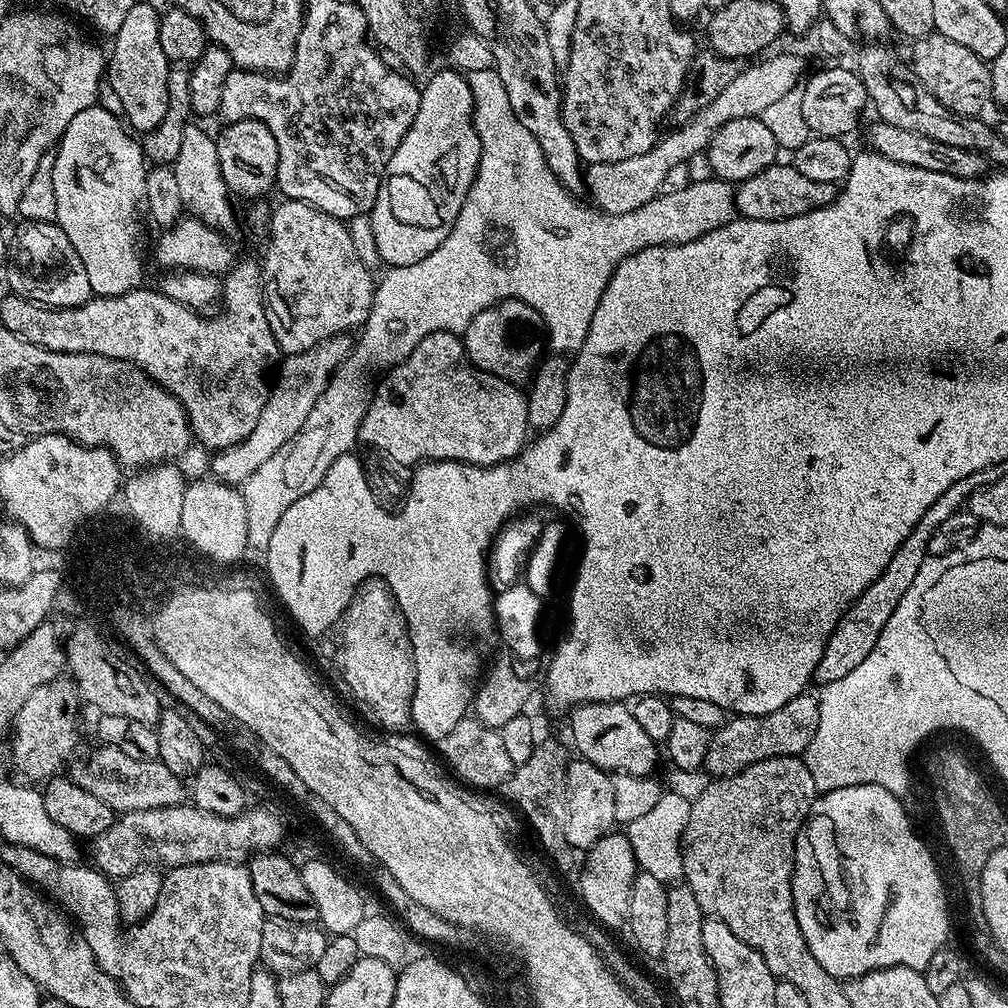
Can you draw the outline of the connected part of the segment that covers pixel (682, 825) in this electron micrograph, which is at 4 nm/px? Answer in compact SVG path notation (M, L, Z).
M665 791L655 806L643 818L634 818L626 825L626 835L632 841L632 851L636 853L639 871L658 878L665 886L672 886L684 874L684 831L690 822L692 800L680 792Z

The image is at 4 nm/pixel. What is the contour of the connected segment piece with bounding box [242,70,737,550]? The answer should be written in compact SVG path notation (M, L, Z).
M474 70L467 73L467 78L472 91L472 124L480 139L480 164L466 194L466 202L462 202L462 210L438 250L430 250L422 262L389 267L381 280L379 277L376 292L372 295L372 309L358 332L360 340L358 336L350 355L328 380L326 390L322 390L318 402L314 402L314 410L310 410L306 422L302 422L302 430L298 430L298 434L294 434L294 438L290 438L280 450L270 454L270 458L266 458L266 462L244 480L242 491L246 502L249 549L267 549L270 534L274 534L274 526L278 526L278 518L282 518L286 509L298 502L302 494L310 494L310 490L326 478L326 470L330 470L339 456L349 455L355 449L352 447L357 447L360 423L372 403L378 377L401 364L422 338L435 332L463 334L472 319L490 305L500 300L521 300L534 306L544 319L547 347L556 354L575 354L583 346L594 310L598 310L598 302L624 257L650 246L697 240L702 234L729 224L737 215L733 185L727 180L711 178L690 182L682 190L674 190L674 194L660 192L629 213L592 217L576 202L577 197L560 185L542 154L542 146L538 146L538 138L518 122L518 114L514 114L510 97L506 95L506 86L502 86L502 78L498 78L496 71Z

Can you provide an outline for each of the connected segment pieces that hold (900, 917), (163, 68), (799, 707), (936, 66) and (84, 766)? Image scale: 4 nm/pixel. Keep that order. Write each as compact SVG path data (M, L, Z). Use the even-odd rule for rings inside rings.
M873 784L862 786L842 786L838 790L830 790L817 795L814 811L800 827L796 835L794 850L794 866L792 867L792 897L794 898L794 914L798 918L798 926L802 926L802 938L806 938L806 946L810 946L810 954L818 958L818 963L830 974L834 974L841 982L855 980L879 968L890 966L906 966L923 970L930 958L938 949L945 947L948 940L948 896L944 893L944 880L940 877L940 868L932 857L932 852L920 841L918 833L912 829L912 820L904 809L905 801L890 790Z
M138 2L130 6L122 27L116 31L111 41L112 56L110 52L106 60L107 87L108 84L112 87L127 127L140 134L154 130L158 122L162 122L162 114L166 114L168 105L166 78L170 61L166 54L162 54L162 42L158 42L160 18L161 13L158 9L147 2Z
M801 694L790 698L786 706L774 710L765 716L738 716L733 715L725 719L721 728L711 733L712 741L706 750L703 771L709 772L709 777L733 776L735 772L741 772L746 766L754 762L762 762L766 758L778 758L779 756L803 757L804 751L810 746L810 738L814 738L814 730L818 730L818 718L820 717L820 702L815 695Z
M935 30L915 41L911 47L910 71L913 77L923 88L930 90L942 106L954 110L959 116L979 117L983 113L980 111L993 103L992 69L986 61L978 58L978 54Z
M107 746L97 749L89 760L77 759L71 765L73 768L72 772L70 771L70 779L82 786L82 790L94 794L94 798L106 802L106 806L110 806L113 813L158 810L185 803L185 781L176 776L174 770L170 770L170 766L166 766L160 759L129 758L128 755L122 754L122 750Z

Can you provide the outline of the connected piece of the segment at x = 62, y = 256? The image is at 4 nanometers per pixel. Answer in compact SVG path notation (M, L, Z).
M25 220L19 225L14 240L14 267L11 269L11 291L26 296L45 308L73 308L93 299L86 266L78 258L78 250L66 238L60 225L53 222Z

